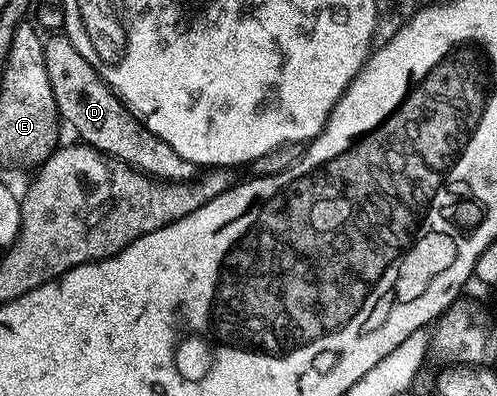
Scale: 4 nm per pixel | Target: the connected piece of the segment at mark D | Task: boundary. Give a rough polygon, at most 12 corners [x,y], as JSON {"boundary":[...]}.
{"boundary":[[64,32],[44,41],[61,121],[158,178],[195,177]]}

